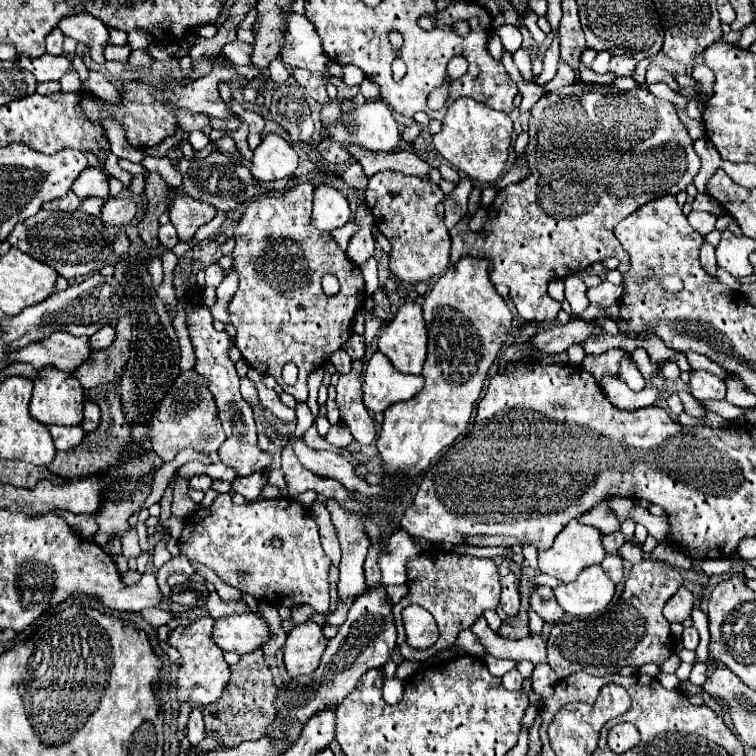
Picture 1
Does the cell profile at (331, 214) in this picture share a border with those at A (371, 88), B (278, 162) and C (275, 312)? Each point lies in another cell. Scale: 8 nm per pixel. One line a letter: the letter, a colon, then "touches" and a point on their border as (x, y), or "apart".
A: apart
B: apart
C: touches (311, 214)

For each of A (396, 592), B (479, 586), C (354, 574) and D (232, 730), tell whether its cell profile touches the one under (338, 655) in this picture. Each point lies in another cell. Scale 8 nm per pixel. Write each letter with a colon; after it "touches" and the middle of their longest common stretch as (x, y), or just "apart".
A: touches (388, 596)
B: touches (395, 627)
C: touches (361, 593)
D: touches (275, 713)

